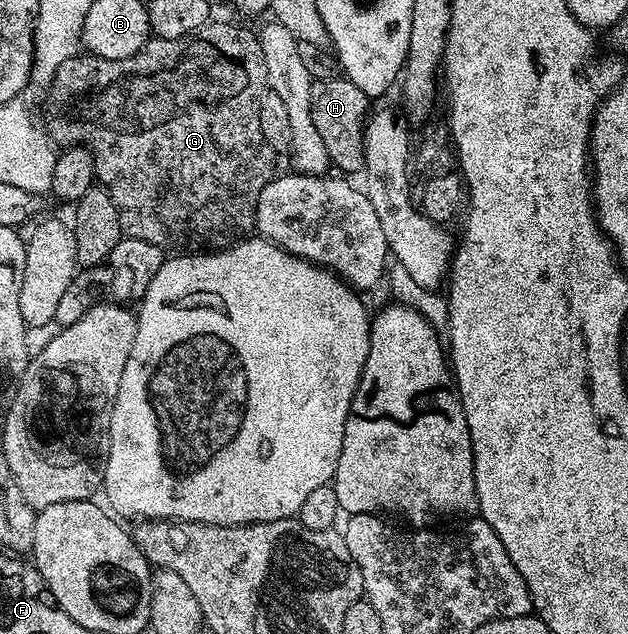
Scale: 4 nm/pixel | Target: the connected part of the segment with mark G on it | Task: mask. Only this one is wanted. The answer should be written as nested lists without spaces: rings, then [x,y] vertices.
[[[211,20],[207,22],[205,26],[200,27],[196,32],[185,34],[183,38],[177,38],[176,40],[168,40],[167,38],[160,38],[157,36],[151,37],[150,41],[144,44],[144,48],[140,48],[140,52],[136,52],[124,60],[108,60],[107,58],[95,58],[93,56],[79,56],[72,60],[68,60],[62,64],[56,72],[56,76],[50,85],[44,102],[45,106],[47,105],[47,116],[54,121],[54,130],[52,129],[53,137],[57,139],[59,143],[62,141],[62,144],[65,144],[66,146],[86,146],[92,152],[92,156],[94,157],[95,179],[97,179],[97,181],[101,183],[101,185],[112,196],[112,200],[120,212],[120,228],[125,237],[135,238],[136,240],[148,240],[148,244],[156,244],[170,252],[213,252],[216,250],[224,250],[226,247],[234,245],[235,242],[242,241],[243,238],[247,237],[247,235],[255,229],[257,201],[260,198],[260,192],[264,191],[264,186],[268,184],[276,174],[276,170],[274,170],[274,158],[276,158],[276,152],[267,144],[266,137],[262,131],[262,108],[264,105],[264,99],[262,99],[262,97],[264,97],[265,94],[268,94],[266,65],[264,64],[264,52],[258,43],[257,33],[255,33],[253,29],[251,31],[245,30],[242,26],[229,26],[226,22]]]

